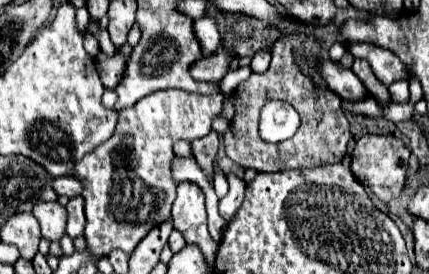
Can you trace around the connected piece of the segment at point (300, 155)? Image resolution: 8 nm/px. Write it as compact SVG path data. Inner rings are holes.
M297 34L279 36L271 48L273 60L269 70L263 74L251 74L249 80L245 80L237 88L235 120L231 124L231 132L223 134L223 144L225 144L227 156L233 162L241 164L243 168L253 168L259 172L279 172L289 168L315 168L325 162L341 162L345 158L345 150L351 134L349 134L347 116L341 108L341 98L329 88L317 86L309 76L301 72L293 56L293 52L299 50L297 42L311 42L311 48L321 48L321 42L315 40L313 44L311 36L297 36ZM271 98L287 100L289 104L295 106L295 110L301 116L301 126L297 134L277 144L261 142L261 136L257 134L261 108Z

